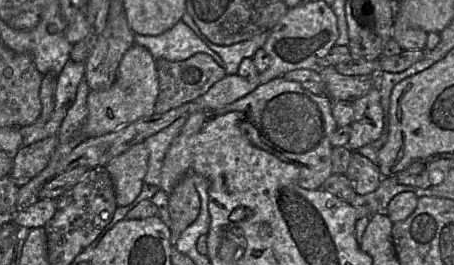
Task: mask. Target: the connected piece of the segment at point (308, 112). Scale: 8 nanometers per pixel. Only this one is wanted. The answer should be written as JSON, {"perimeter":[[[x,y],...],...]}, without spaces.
{"perimeter":[[[281,76],[215,110],[212,116],[234,111],[242,113],[240,129],[250,142],[282,161],[297,165],[300,171],[299,186],[315,190],[332,174],[331,138],[338,128],[332,116],[332,103],[328,96],[315,95],[298,82]]]}

